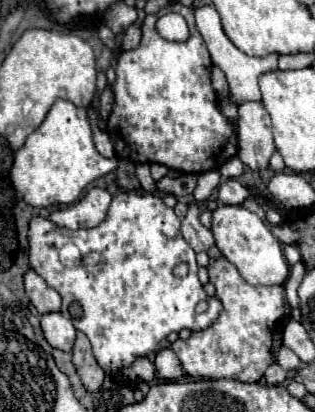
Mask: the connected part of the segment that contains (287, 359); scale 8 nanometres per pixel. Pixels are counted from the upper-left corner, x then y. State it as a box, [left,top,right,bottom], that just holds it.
[277,347,299,371]

